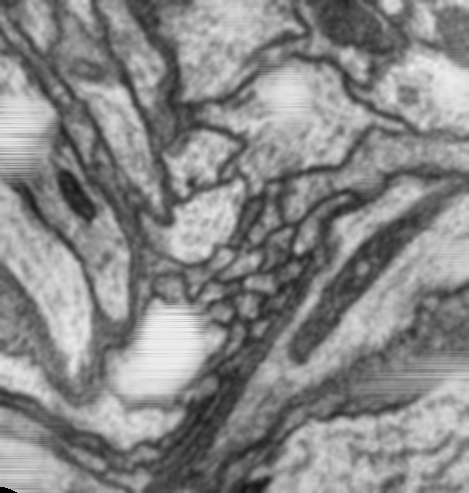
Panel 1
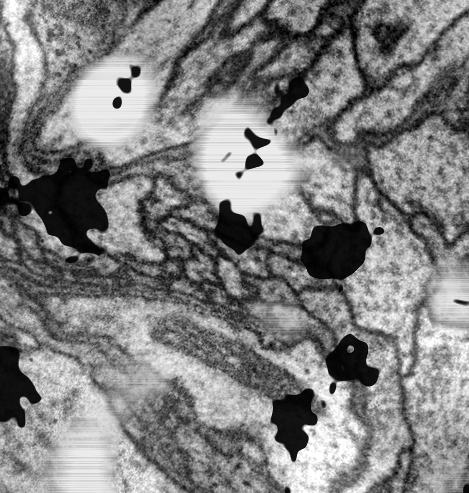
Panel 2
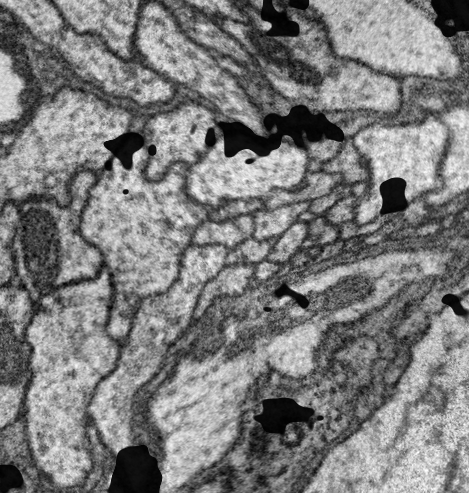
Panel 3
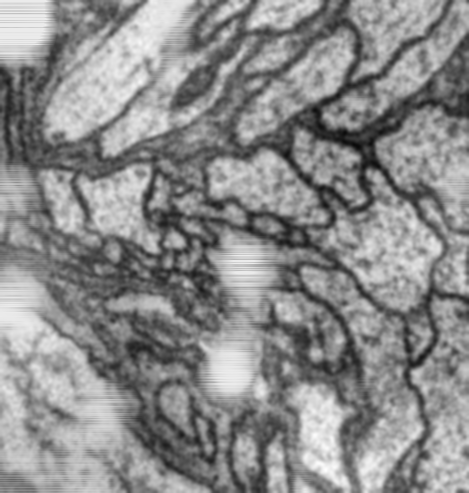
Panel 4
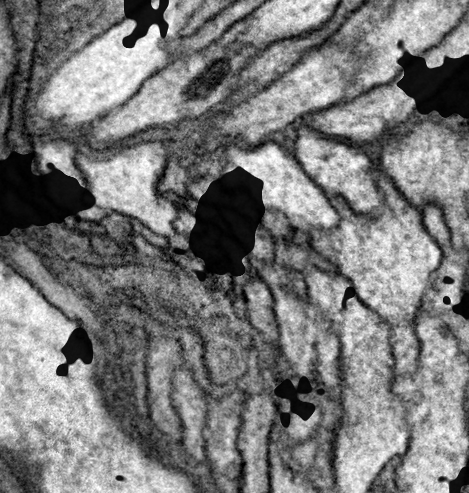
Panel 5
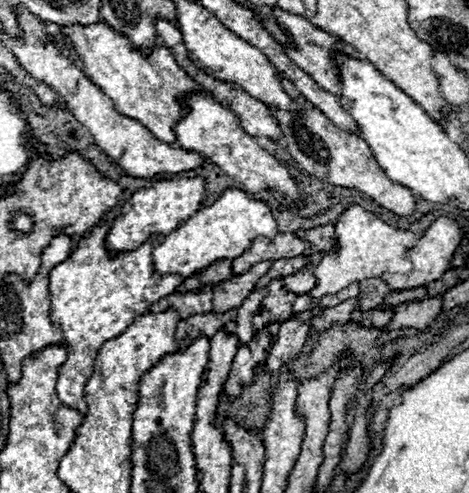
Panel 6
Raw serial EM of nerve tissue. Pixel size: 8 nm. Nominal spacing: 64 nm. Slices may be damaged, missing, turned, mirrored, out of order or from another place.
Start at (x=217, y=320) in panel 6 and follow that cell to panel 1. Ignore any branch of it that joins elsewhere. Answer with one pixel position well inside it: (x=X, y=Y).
(x=277, y=248)

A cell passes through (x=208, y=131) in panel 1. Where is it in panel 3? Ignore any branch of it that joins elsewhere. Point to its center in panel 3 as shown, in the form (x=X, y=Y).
(x=169, y=137)

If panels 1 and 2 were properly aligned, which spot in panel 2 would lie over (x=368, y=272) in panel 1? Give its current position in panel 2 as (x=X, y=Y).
(x=264, y=386)

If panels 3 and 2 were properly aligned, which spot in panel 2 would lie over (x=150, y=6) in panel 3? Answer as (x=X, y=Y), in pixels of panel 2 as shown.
(x=339, y=44)

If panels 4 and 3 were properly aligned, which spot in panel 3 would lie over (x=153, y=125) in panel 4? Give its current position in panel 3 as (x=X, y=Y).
(x=348, y=99)

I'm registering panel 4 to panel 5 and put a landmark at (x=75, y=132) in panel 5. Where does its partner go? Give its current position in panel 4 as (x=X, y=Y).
(x=72, y=160)

